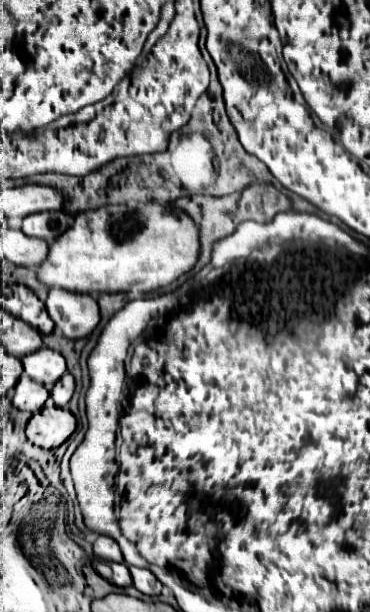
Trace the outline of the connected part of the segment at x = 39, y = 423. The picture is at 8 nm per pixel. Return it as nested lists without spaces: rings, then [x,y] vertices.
[[[44,405],[34,413],[26,427],[26,437],[32,445],[42,449],[60,447],[76,429],[76,419],[68,409]]]

